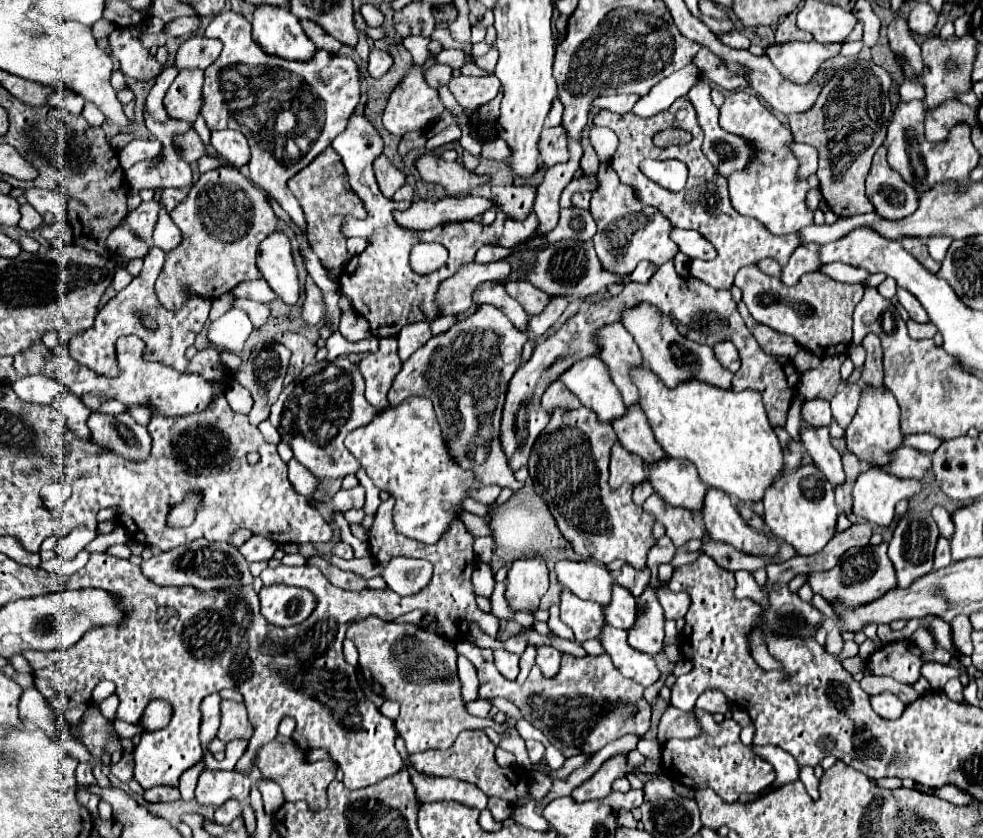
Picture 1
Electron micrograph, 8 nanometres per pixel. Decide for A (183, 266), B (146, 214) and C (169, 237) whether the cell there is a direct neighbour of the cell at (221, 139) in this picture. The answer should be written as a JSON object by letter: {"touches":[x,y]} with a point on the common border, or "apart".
{"A":{"touches":[231,164]},"B":"apart","C":"apart"}

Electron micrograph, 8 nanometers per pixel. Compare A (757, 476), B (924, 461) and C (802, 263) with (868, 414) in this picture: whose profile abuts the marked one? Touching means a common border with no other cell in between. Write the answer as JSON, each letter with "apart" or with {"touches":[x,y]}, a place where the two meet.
{"A":"apart","B":{"touches":[890,455]},"C":"apart"}

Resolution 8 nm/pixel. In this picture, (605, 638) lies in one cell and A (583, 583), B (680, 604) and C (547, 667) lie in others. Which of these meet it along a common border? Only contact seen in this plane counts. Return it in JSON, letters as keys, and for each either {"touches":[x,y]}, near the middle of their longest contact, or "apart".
{"A":"apart","B":"apart","C":"apart"}

